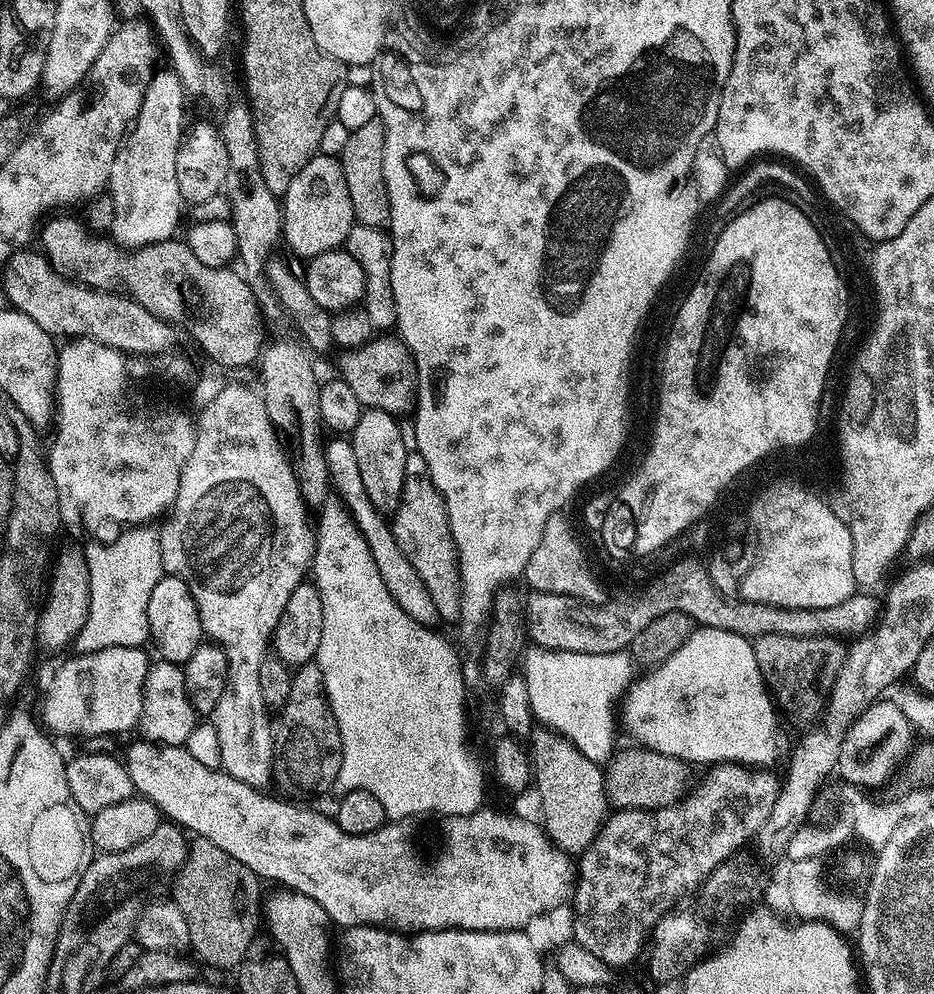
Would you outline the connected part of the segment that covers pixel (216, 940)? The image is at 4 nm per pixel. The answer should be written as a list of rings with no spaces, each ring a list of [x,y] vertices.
[[[196,838],[189,843],[188,856],[170,885],[170,896],[182,910],[182,918],[186,918],[191,951],[196,951],[210,967],[236,970],[245,963],[256,927],[262,924],[260,884],[261,877],[242,866],[238,858],[230,858],[214,842]]]

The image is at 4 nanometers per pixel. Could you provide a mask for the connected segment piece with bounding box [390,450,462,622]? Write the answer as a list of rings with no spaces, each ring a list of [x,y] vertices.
[[[415,450],[409,451],[406,458],[404,489],[400,495],[399,506],[391,513],[390,525],[402,554],[410,558],[410,566],[414,566],[422,582],[426,582],[426,590],[430,590],[430,598],[434,598],[434,606],[438,606],[441,621],[459,621],[462,593],[460,555],[450,530],[450,518],[444,505],[444,496],[434,486],[422,454]]]

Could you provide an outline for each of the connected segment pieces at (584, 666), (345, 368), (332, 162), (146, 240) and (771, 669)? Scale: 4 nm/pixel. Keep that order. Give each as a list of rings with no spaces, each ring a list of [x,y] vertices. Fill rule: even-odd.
[[[529,647],[522,656],[522,668],[528,681],[528,692],[534,697],[534,716],[545,728],[554,728],[574,745],[586,758],[597,762],[607,761],[614,751],[612,735],[618,732],[618,720],[612,717],[612,703],[619,701],[634,678],[631,651],[610,654],[578,654],[549,648]]]
[[[376,334],[357,348],[339,353],[339,379],[354,389],[354,395],[364,408],[386,410],[397,418],[411,413],[416,407],[416,363],[412,352],[396,334]]]
[[[317,154],[302,170],[294,172],[294,182],[282,194],[282,240],[294,255],[311,258],[341,247],[355,223],[346,174],[342,174],[337,157]]]
[[[157,71],[150,86],[146,86],[142,106],[128,129],[124,143],[116,152],[114,166],[110,166],[107,191],[114,202],[110,236],[125,249],[137,250],[177,235],[182,199],[176,169],[180,142],[186,131],[184,100],[186,93],[175,72]]]
[[[762,634],[752,640],[752,649],[764,679],[764,687],[768,689],[768,695],[777,709],[783,715],[785,712],[796,724],[808,726],[819,721],[821,705],[831,694],[834,678],[844,661],[845,645],[834,636]]]

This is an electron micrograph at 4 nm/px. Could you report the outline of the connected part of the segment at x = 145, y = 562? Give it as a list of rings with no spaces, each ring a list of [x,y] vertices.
[[[132,526],[121,531],[117,540],[109,544],[92,544],[84,548],[84,557],[90,570],[90,606],[88,617],[74,641],[77,653],[97,652],[106,650],[110,646],[130,646],[138,648],[149,639],[148,634],[148,607],[150,606],[150,593],[154,586],[158,586],[160,577],[165,575],[160,549],[160,534],[152,526]]]

